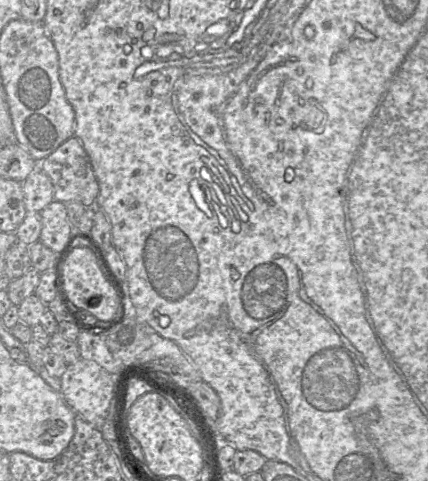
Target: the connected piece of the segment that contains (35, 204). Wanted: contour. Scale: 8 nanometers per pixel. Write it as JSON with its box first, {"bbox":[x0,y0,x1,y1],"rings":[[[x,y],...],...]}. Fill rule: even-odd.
{"bbox":[23,168,54,212],"rings":[[[39,168],[23,182],[25,207],[28,212],[41,212],[54,201],[54,188],[48,175]]]}

